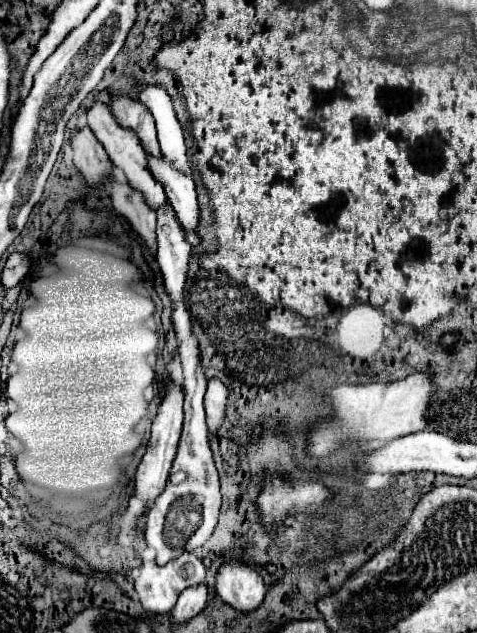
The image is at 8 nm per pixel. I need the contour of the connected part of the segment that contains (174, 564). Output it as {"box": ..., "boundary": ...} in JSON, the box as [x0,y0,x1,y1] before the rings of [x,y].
{"box":[135,552,205,614],"boundary":[[[183,552],[183,556],[169,560],[163,566],[155,564],[155,560],[145,560],[139,568],[139,576],[135,578],[135,590],[145,610],[153,610],[155,614],[167,614],[175,606],[179,592],[203,580],[205,580],[205,564],[201,562],[201,558],[197,558],[193,552]]]}

